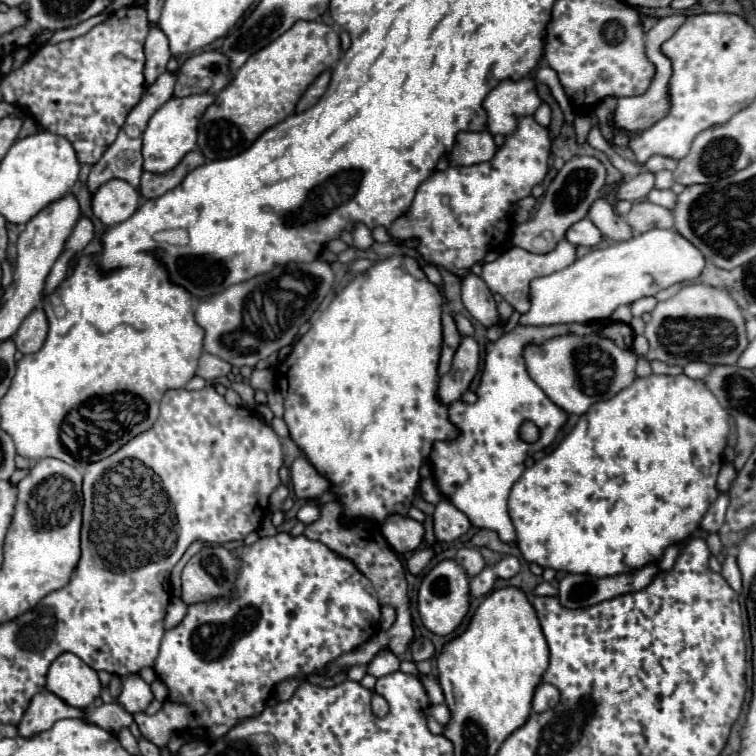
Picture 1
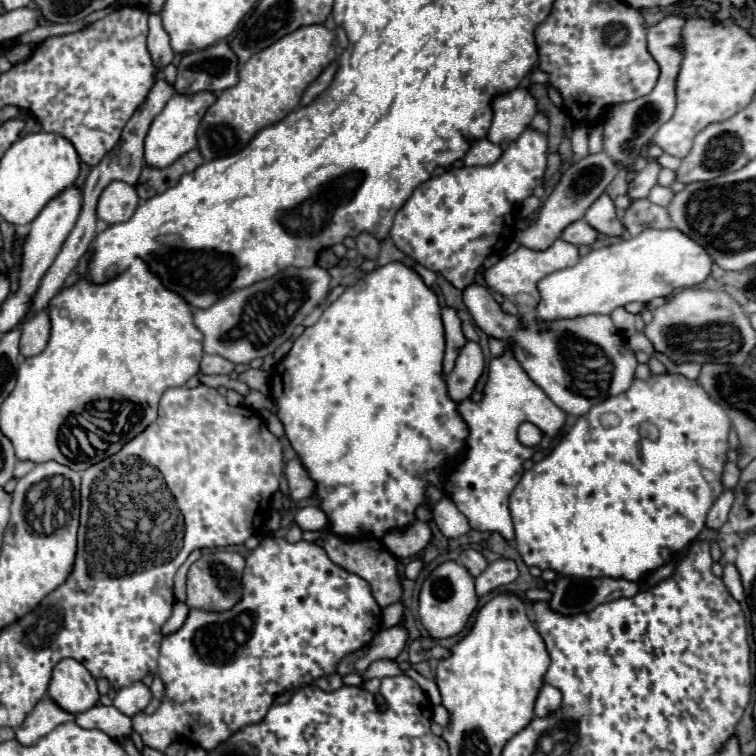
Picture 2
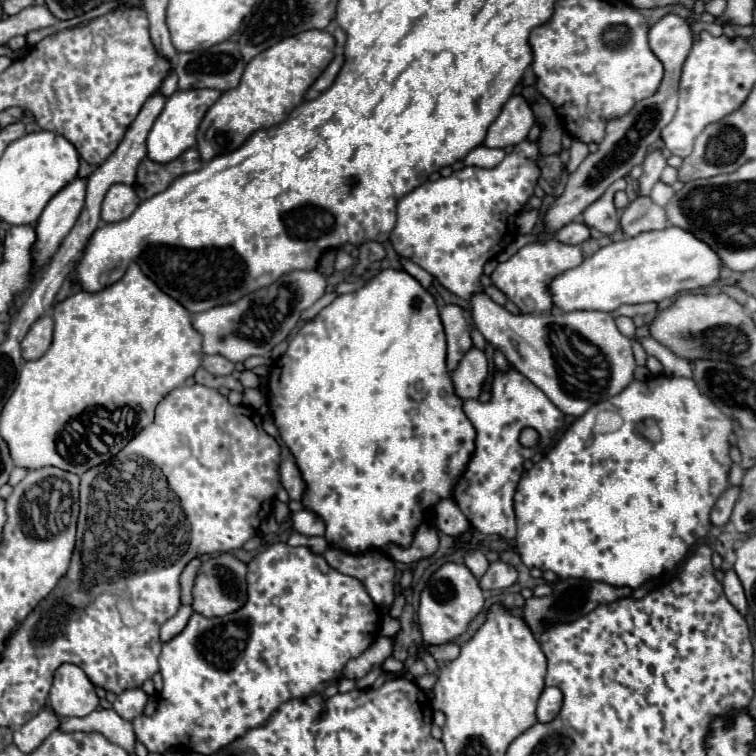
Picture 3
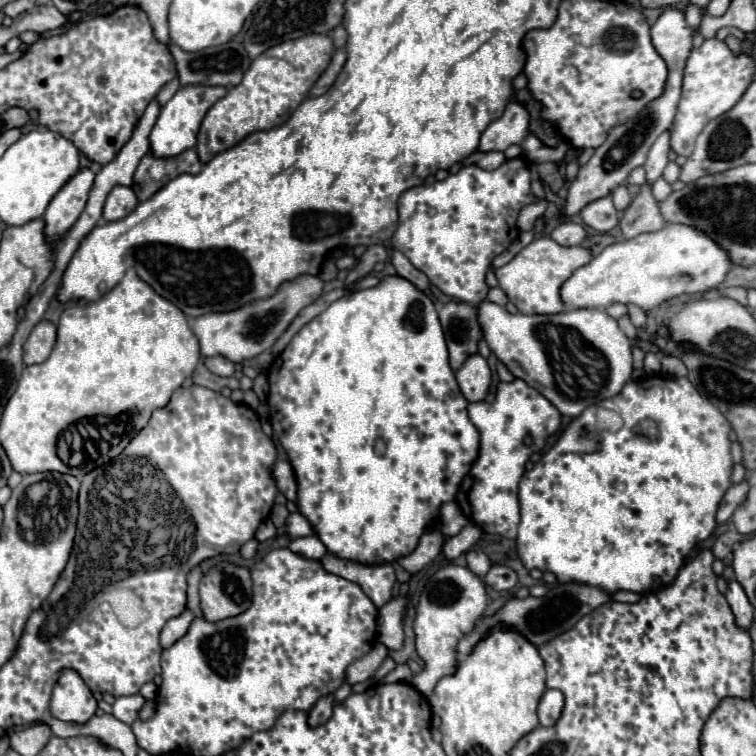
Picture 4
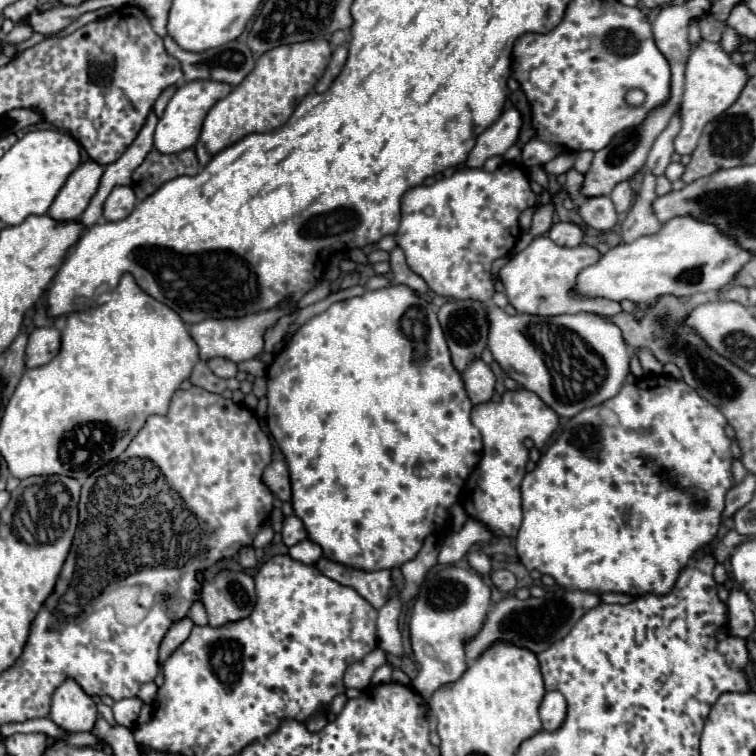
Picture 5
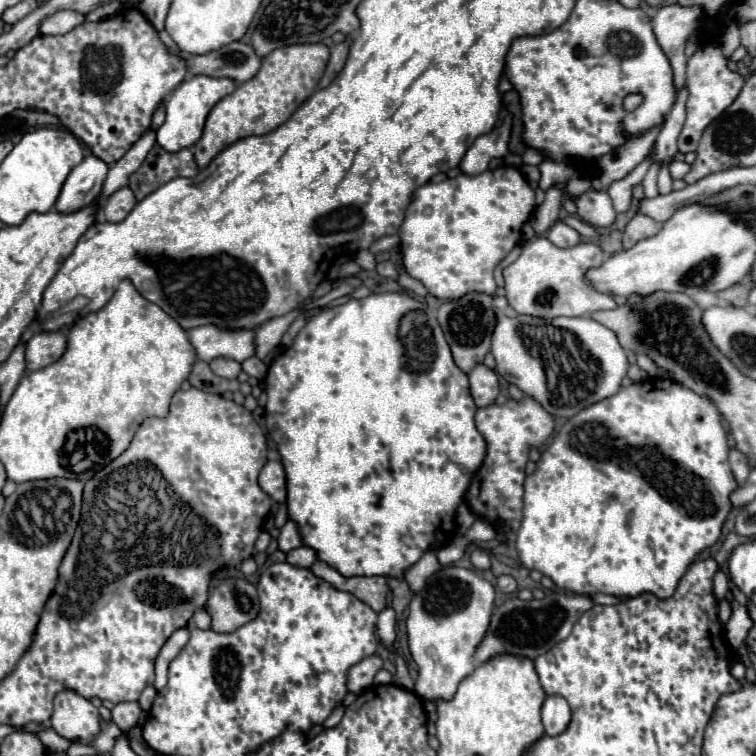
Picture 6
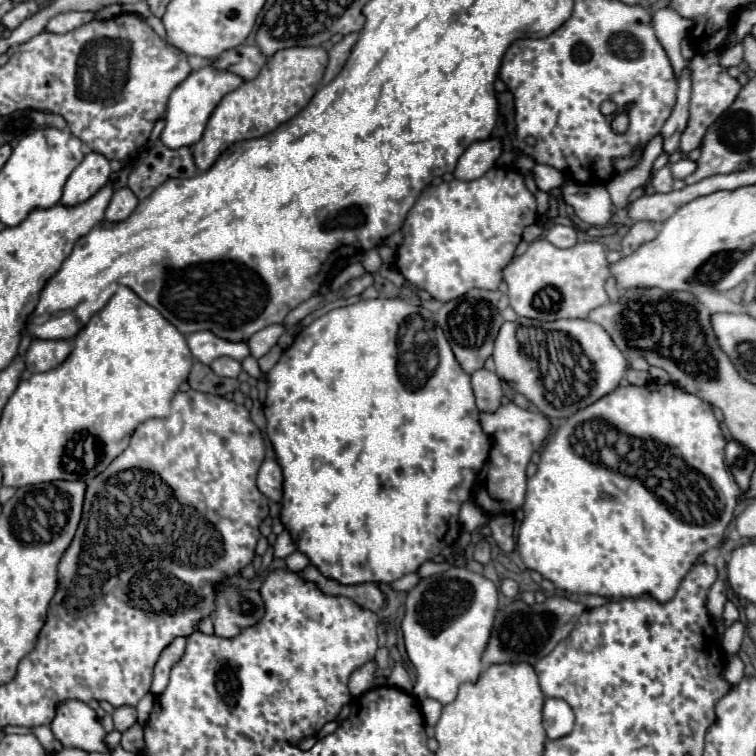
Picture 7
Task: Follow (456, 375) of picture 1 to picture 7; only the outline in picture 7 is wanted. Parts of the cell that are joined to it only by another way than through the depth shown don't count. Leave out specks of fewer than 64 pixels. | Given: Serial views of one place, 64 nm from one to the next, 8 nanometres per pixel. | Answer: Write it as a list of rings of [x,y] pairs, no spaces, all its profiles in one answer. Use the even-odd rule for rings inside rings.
[[[478,370],[472,374],[472,384],[474,384],[474,396],[476,396],[476,406],[480,412],[496,412],[500,408],[502,400],[502,382],[494,372],[488,370]]]

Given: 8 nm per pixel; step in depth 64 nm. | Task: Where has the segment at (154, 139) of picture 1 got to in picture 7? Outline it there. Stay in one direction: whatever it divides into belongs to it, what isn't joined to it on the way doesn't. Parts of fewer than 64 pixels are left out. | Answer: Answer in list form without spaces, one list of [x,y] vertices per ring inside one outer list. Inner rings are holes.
[[[206,64],[198,70],[194,70],[172,94],[168,100],[168,108],[166,108],[166,128],[162,130],[162,144],[166,144],[168,148],[182,148],[182,146],[192,146],[196,144],[206,128],[206,122],[210,118],[210,114],[214,112],[214,108],[218,106],[218,102],[222,100],[222,96],[226,96],[228,92],[232,92],[234,88],[238,88],[244,80],[230,72],[230,70],[218,70],[212,64]]]

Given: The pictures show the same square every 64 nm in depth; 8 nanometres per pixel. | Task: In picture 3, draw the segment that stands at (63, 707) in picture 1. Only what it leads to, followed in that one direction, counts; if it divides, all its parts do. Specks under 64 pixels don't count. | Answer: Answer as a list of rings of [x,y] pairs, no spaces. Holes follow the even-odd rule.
[[[42,708],[38,716],[34,716],[30,722],[26,722],[22,728],[14,732],[14,744],[20,752],[34,752],[34,748],[38,748],[42,740],[46,740],[46,736],[50,736],[50,732],[58,728],[58,720],[60,718],[54,716],[52,710]]]

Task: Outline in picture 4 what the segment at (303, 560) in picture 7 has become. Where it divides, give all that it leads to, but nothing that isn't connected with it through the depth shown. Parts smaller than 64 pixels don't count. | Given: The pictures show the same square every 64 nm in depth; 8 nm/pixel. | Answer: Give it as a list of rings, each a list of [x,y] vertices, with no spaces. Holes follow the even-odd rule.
[[[306,536],[306,538],[296,538],[290,542],[290,550],[294,554],[300,554],[308,560],[320,560],[326,554],[324,544],[318,540],[318,536]]]

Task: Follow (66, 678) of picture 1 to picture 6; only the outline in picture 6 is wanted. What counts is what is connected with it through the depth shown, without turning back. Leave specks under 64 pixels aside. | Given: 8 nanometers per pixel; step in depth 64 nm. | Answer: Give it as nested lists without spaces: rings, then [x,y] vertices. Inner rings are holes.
[[[60,692],[54,698],[54,714],[50,724],[56,734],[70,742],[92,744],[100,734],[98,708],[74,692]]]

